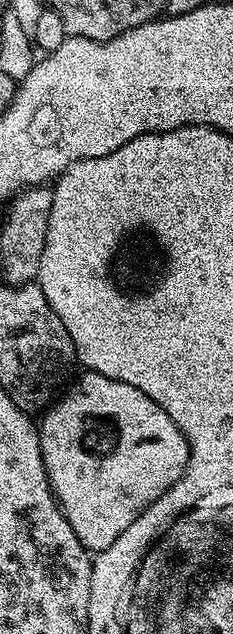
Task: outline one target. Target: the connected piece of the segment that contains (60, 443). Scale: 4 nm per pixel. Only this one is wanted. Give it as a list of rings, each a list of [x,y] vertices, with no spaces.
[[[85,371],[83,375],[84,377],[68,393],[65,391],[43,413],[44,421],[39,421],[38,431],[40,433],[40,453],[44,459],[44,468],[48,472],[48,483],[52,485],[56,501],[70,522],[74,534],[78,534],[78,542],[82,542],[82,546],[87,548],[89,553],[95,554],[106,550],[106,546],[110,546],[110,542],[114,542],[114,538],[118,538],[118,534],[122,534],[122,530],[126,530],[126,526],[130,526],[130,522],[134,522],[134,518],[138,518],[138,514],[142,514],[142,510],[146,510],[158,498],[162,498],[162,494],[166,494],[166,490],[170,490],[170,486],[174,486],[174,482],[178,482],[178,478],[188,465],[188,440],[182,434],[182,430],[178,430],[178,426],[172,421],[170,414],[166,414],[166,410],[162,410],[162,406],[158,406],[158,402],[151,400],[141,388],[135,388],[126,382],[118,382],[114,378],[106,378],[97,372]]]

